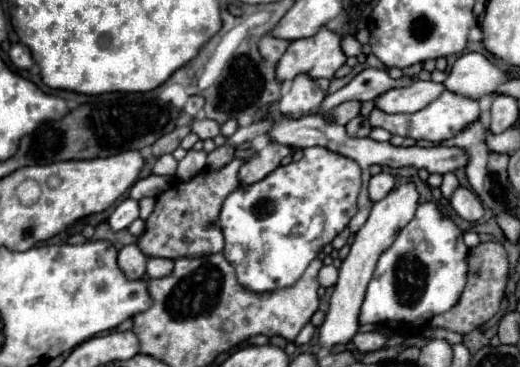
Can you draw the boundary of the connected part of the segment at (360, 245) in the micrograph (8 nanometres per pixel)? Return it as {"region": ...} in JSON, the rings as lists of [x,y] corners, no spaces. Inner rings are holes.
{"region":[[[407,183],[407,185],[395,187],[385,199],[381,199],[373,205],[369,219],[355,233],[353,243],[351,243],[351,251],[345,257],[343,265],[339,267],[339,279],[337,279],[335,291],[329,299],[327,317],[325,317],[323,325],[319,327],[319,347],[333,351],[333,347],[337,347],[337,345],[347,345],[353,339],[353,335],[359,331],[359,321],[357,321],[359,309],[361,309],[367,285],[371,281],[373,269],[379,261],[379,255],[393,245],[397,233],[411,221],[411,217],[415,215],[417,203],[419,203],[419,193],[413,183]]]}

